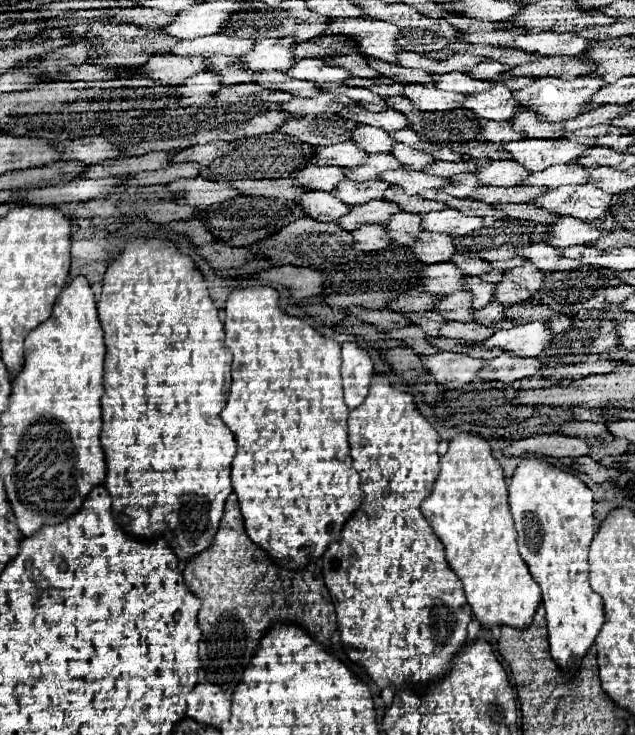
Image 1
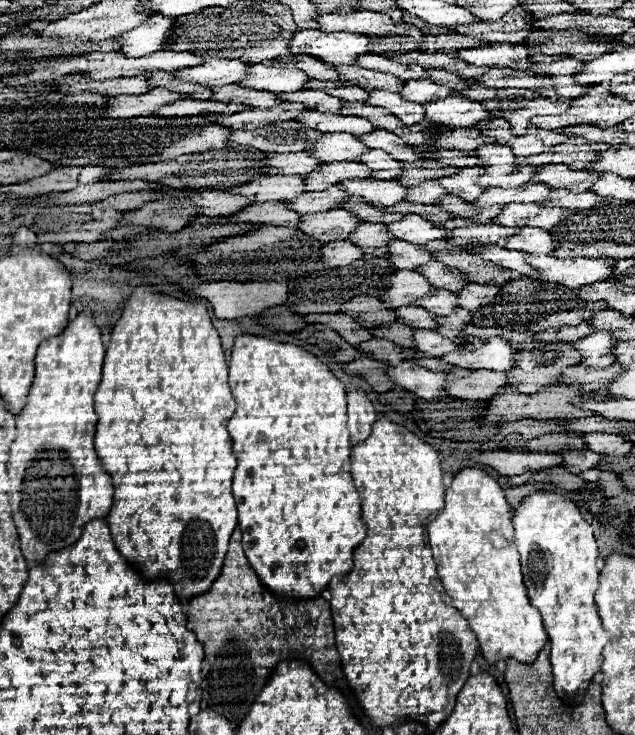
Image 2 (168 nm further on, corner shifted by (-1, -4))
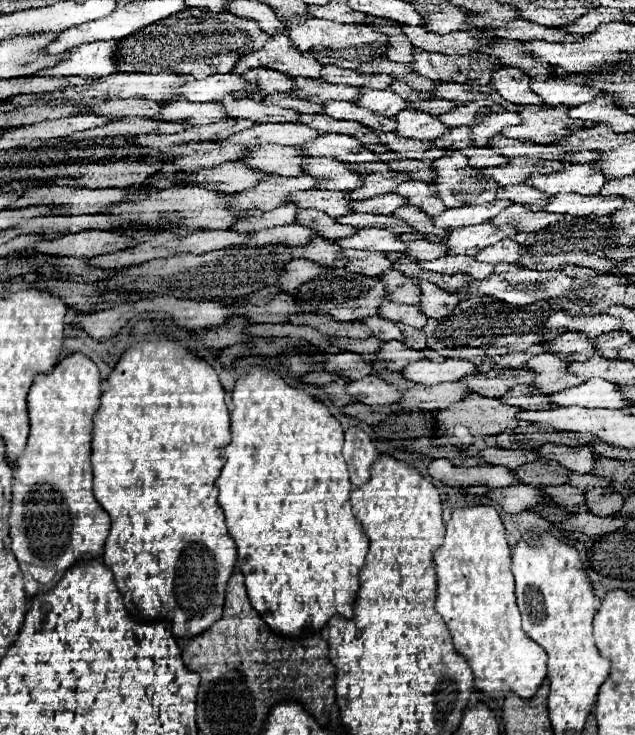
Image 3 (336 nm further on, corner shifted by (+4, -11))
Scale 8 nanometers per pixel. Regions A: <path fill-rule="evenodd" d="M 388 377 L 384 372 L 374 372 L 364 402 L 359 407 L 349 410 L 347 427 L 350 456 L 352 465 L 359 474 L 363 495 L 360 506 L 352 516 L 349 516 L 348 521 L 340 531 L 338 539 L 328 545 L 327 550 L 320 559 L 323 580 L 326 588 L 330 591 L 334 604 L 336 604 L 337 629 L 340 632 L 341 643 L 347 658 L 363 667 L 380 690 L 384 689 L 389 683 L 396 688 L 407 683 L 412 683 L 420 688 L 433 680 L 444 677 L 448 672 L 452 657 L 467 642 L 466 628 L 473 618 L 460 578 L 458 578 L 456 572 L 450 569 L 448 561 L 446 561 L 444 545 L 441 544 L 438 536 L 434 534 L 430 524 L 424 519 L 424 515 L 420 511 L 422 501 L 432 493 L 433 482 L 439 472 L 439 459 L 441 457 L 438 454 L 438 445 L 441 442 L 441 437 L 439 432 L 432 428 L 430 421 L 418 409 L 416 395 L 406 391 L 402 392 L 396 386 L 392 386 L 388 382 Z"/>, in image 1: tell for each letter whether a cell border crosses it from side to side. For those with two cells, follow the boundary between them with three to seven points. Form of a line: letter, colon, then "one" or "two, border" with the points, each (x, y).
A: one

